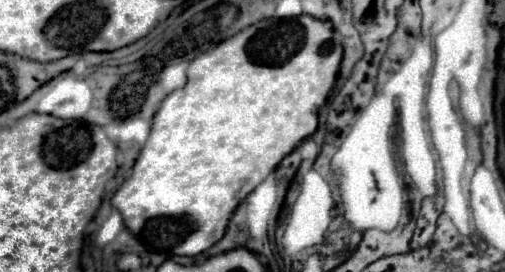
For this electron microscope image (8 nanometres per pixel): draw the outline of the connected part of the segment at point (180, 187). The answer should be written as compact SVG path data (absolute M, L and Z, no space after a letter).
M299 16L299 18L287 18L287 20L261 20L257 24L251 24L249 28L241 30L239 34L231 36L229 40L223 40L221 44L217 44L215 48L201 52L195 60L189 62L187 68L187 84L181 90L171 92L163 102L161 108L157 110L155 118L153 118L153 128L151 128L151 136L145 142L143 150L137 156L137 162L133 166L133 176L129 180L123 182L123 186L115 192L115 196L111 198L111 204L121 212L125 226L143 242L143 246L151 252L159 252L165 256L197 256L203 250L211 248L213 244L217 244L227 230L229 218L233 216L235 208L251 194L251 190L255 190L255 186L259 186L259 182L263 182L275 168L277 164L307 136L317 132L319 126L319 108L325 104L329 92L335 86L337 74L339 74L339 66L343 60L343 46L335 40L335 32L333 28L313 16Z

